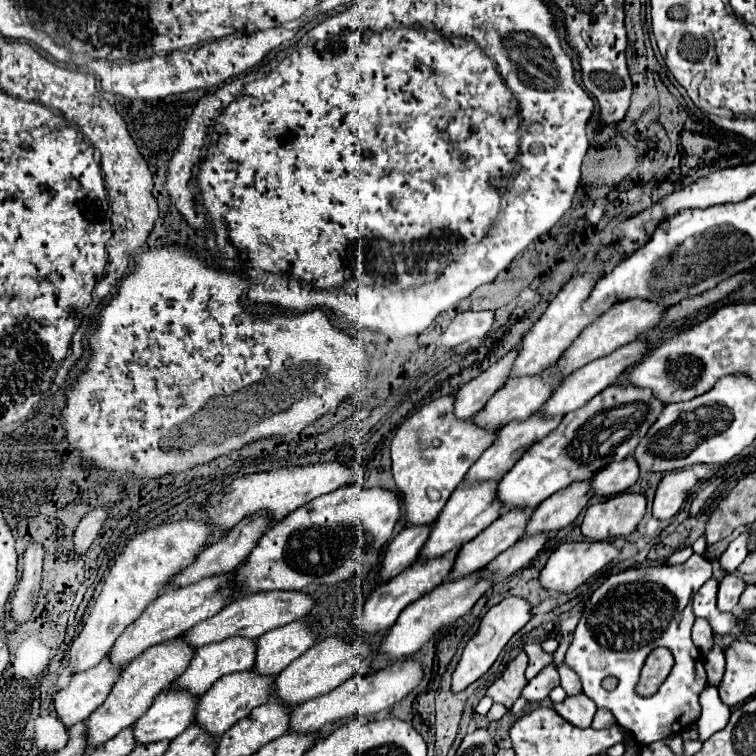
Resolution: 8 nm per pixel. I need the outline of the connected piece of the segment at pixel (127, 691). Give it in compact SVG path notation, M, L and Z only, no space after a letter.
M175 638L175 640L167 640L167 642L159 642L151 648L147 648L141 656L137 656L119 676L119 680L115 682L111 694L107 696L107 700L89 716L87 724L87 744L89 744L89 752L95 750L95 746L103 744L105 740L117 736L123 728L135 724L135 720L139 720L143 716L143 712L149 710L149 706L153 704L153 698L163 692L165 688L169 688L189 666L191 658L195 654L195 648L191 644L187 644L185 640Z

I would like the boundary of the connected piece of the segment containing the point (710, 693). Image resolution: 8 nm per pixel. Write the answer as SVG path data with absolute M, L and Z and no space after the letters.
M709 686L701 694L701 706L703 706L703 712L701 712L701 718L697 720L697 732L701 740L707 740L711 734L721 730L729 722L731 710L723 706L723 702L719 700L715 686Z

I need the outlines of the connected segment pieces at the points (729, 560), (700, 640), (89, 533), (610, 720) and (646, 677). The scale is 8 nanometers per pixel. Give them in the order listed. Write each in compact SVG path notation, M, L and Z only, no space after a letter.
M741 534L741 536L735 538L735 540L729 544L729 548L721 554L719 564L721 564L721 568L725 570L725 574L731 574L731 572L735 572L737 566L745 560L745 556L747 556L747 536Z
M695 620L693 624L693 644L707 654L713 648L713 632L711 626L707 624L707 620Z
M95 508L81 520L81 524L77 526L75 536L73 536L73 542L75 542L73 554L75 554L75 558L79 558L79 556L83 556L87 552L87 548L91 546L91 542L99 534L105 518L107 518L107 512L103 508Z
M597 709L591 727L596 730L610 728L616 723L614 716L609 710Z
M655 648L649 654L649 658L641 670L641 680L637 684L637 692L643 696L655 694L659 684L663 684L663 680L669 676L671 668L673 668L671 652L667 652L667 648Z

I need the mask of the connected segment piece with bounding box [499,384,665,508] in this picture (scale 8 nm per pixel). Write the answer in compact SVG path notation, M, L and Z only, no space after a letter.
M613 384L591 398L579 410L569 412L563 422L547 434L543 440L535 442L503 476L499 482L499 500L507 506L539 506L545 498L573 482L587 480L613 460L623 460L641 442L647 430L661 416L665 404L653 396L649 388Z

